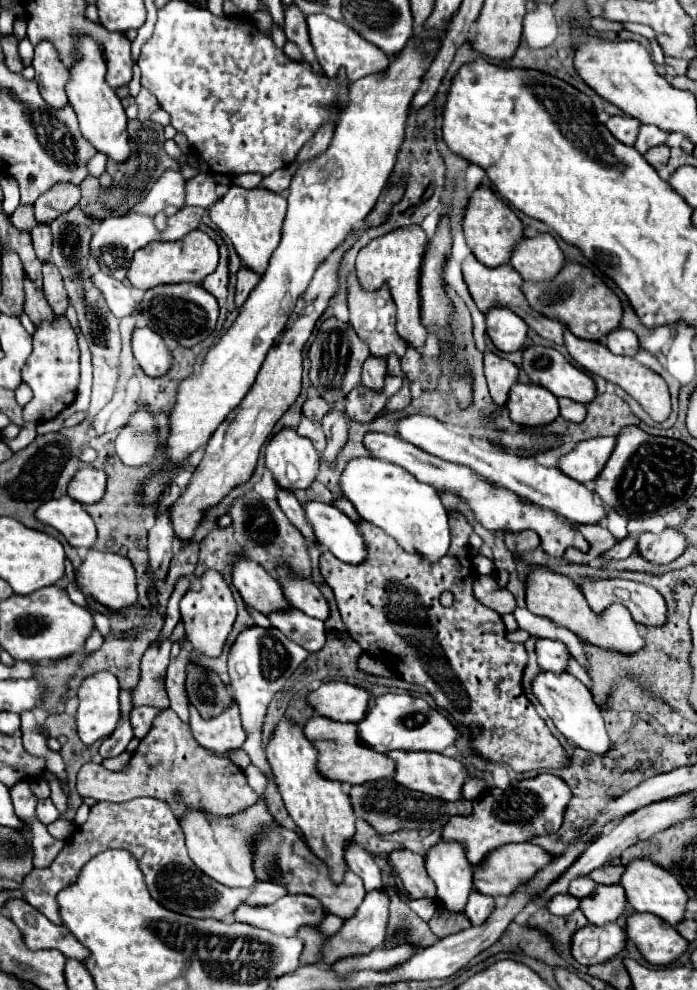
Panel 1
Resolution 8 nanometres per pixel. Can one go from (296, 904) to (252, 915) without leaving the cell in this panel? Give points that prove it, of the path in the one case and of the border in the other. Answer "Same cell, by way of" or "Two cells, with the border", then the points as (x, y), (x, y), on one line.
Same cell, by way of (271, 921)

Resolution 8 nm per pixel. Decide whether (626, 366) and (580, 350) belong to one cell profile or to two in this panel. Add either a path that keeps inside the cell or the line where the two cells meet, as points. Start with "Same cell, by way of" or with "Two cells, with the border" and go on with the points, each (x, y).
Same cell, by way of (591, 361), (579, 352)

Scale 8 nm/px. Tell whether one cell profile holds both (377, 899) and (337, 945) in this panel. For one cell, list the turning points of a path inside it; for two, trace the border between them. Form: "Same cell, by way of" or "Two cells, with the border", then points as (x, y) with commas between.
Same cell, by way of (371, 927)

